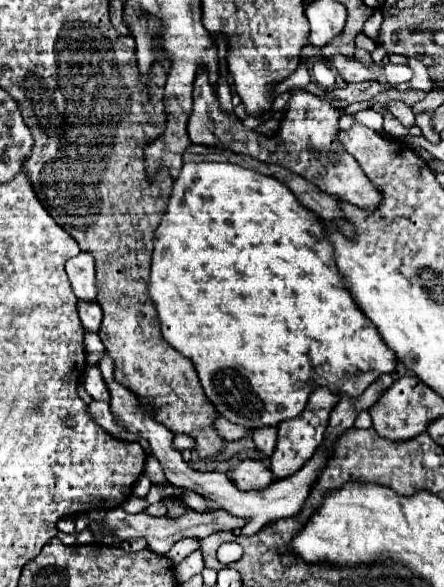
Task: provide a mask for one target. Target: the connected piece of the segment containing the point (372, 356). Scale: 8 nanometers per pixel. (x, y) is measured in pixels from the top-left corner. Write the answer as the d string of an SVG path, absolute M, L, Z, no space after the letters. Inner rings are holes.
M186 163L180 171L180 177L174 181L172 197L168 201L168 211L164 213L162 225L158 225L158 233L154 237L154 253L152 253L152 273L150 273L150 299L156 305L162 335L164 339L184 357L188 357L198 375L200 383L204 387L204 393L216 407L216 411L226 417L228 421L236 425L244 425L250 429L258 427L276 427L278 423L292 419L300 415L306 409L310 393L324 385L326 375L338 375L338 385L332 389L338 395L344 397L360 397L364 389L376 381L384 373L392 373L396 369L396 355L394 351L384 343L374 323L360 311L360 307L354 303L354 297L348 291L348 285L344 283L336 261L334 261L334 245L330 237L326 235L326 229L320 223L320 217L306 209L294 193L280 183L274 177L262 175L252 169L244 169L232 163ZM296 383L308 385L308 391L294 389Z

